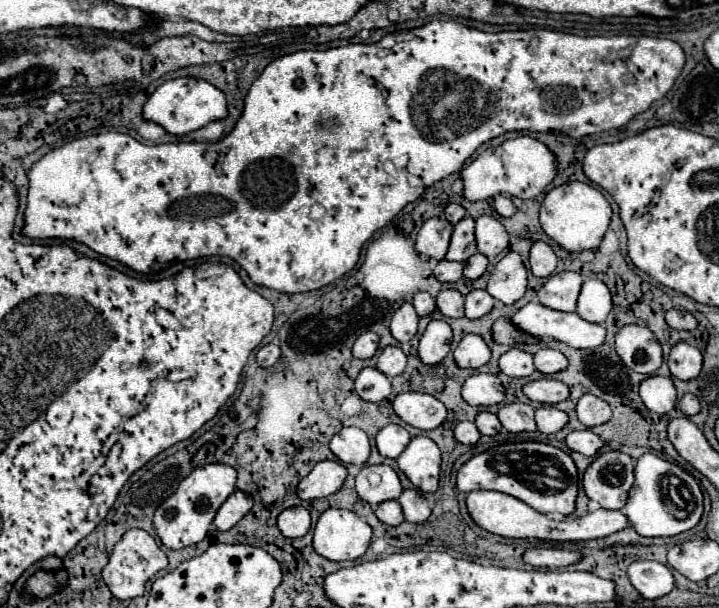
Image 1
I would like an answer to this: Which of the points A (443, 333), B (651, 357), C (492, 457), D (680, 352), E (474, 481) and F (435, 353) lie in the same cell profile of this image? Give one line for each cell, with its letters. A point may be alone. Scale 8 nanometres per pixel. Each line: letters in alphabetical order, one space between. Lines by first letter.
A F
B
C E
D

